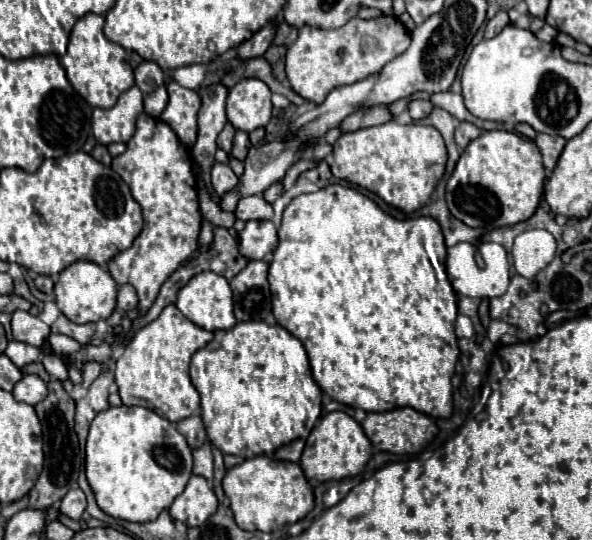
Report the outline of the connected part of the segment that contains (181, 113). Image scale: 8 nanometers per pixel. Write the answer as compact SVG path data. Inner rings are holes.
M174 80L166 86L170 100L160 118L174 128L178 140L190 150L196 142L196 114L200 110L200 98L194 90L182 88Z

